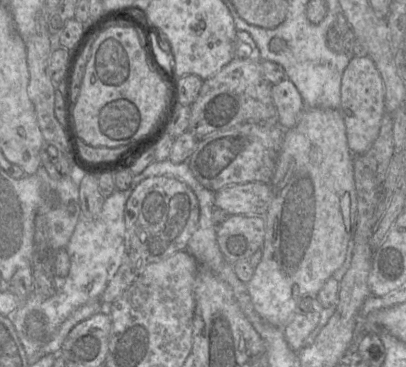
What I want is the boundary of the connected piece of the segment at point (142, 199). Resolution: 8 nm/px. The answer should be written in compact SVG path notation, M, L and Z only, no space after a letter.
M152 176L141 181L128 198L125 210L125 241L122 262L99 300L110 305L152 263L183 251L199 222L199 202L184 182L167 176Z

